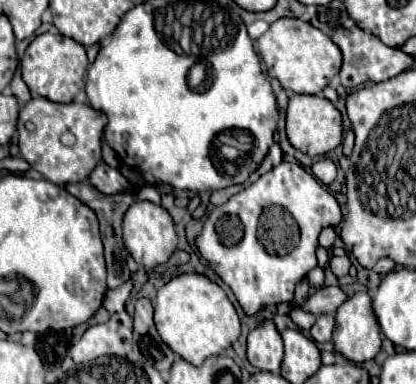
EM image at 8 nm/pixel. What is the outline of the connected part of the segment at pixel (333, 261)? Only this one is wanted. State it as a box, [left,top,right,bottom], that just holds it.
[330,255,350,279]

